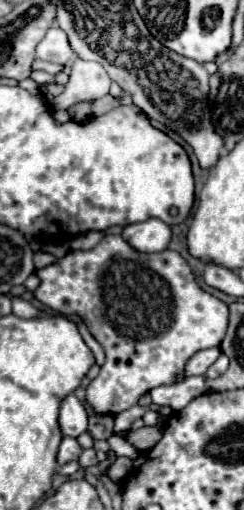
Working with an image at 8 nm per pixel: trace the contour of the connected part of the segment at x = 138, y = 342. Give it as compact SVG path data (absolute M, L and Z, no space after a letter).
M107 234L95 248L71 250L55 264L35 270L35 276L39 278L39 286L33 296L55 312L77 314L105 350L105 364L85 392L85 402L95 414L117 416L119 412L135 406L145 392L163 384L173 384L185 362L203 348L219 346L227 330L227 304L201 290L195 284L193 272L185 258L173 250L143 254L133 250L123 236Z

